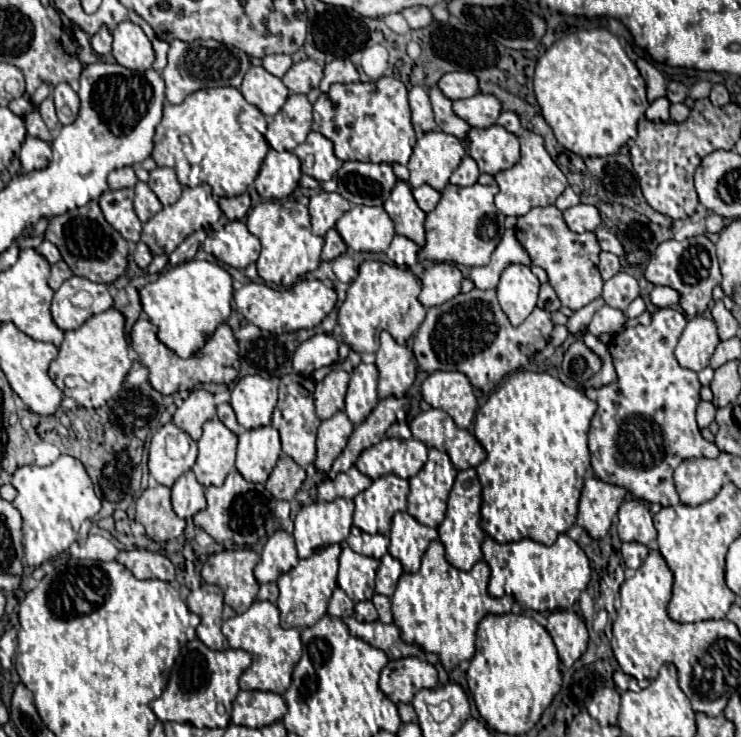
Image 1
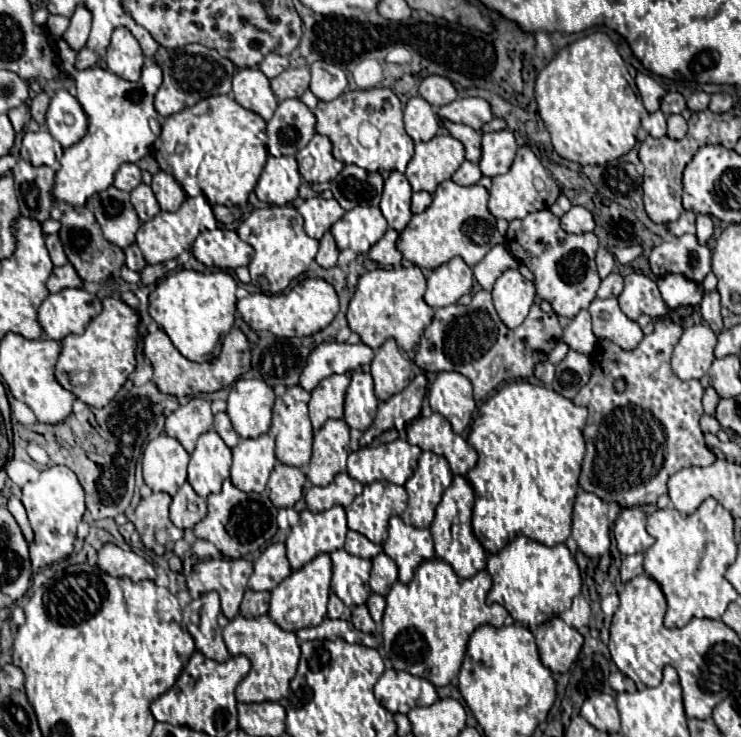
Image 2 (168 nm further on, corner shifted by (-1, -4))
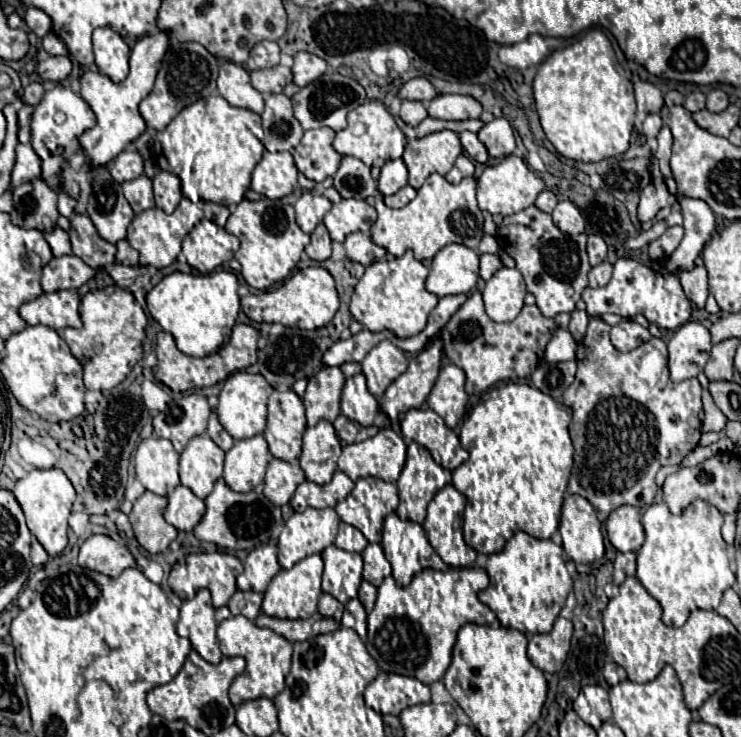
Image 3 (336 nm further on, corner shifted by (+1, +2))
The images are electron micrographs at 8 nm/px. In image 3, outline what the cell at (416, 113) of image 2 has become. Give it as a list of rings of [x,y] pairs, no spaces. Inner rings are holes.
[[[405,99],[401,103],[401,113],[399,117],[407,123],[407,125],[419,125],[425,117],[427,117],[427,109],[421,101],[411,101],[411,99]]]

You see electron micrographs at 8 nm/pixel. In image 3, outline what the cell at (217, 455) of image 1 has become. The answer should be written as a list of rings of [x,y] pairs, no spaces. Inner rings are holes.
[[[209,435],[193,437],[181,453],[181,485],[189,487],[197,497],[205,499],[213,491],[215,481],[223,475],[223,461],[225,451]]]

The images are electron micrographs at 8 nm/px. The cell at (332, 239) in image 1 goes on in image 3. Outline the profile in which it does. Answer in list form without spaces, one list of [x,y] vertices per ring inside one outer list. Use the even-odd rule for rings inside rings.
[[[323,222],[311,233],[311,243],[305,247],[305,253],[315,261],[325,261],[331,257],[331,237]]]

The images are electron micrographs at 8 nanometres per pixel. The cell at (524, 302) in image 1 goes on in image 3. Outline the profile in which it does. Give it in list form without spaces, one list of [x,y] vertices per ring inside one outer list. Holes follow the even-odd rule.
[[[501,267],[485,285],[483,301],[487,315],[497,323],[513,321],[521,309],[525,299],[525,279],[519,269]]]

